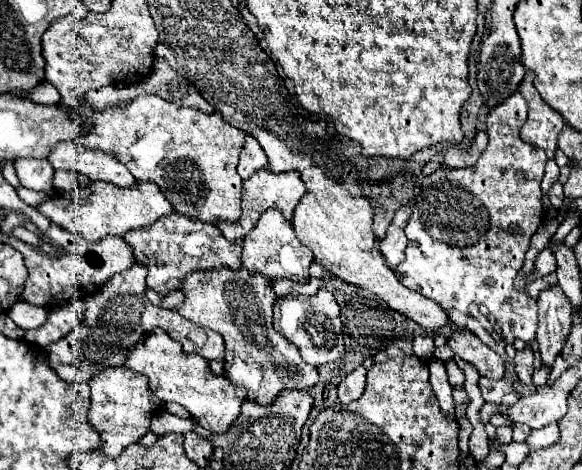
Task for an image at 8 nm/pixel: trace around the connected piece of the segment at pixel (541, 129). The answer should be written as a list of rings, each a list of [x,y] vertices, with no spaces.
[[[529,70],[519,86],[519,92],[529,104],[529,118],[521,128],[521,140],[545,150],[545,154],[553,158],[557,150],[557,136],[563,130],[563,118],[559,112],[555,112],[543,102],[543,98],[533,86],[533,80],[535,74]]]

